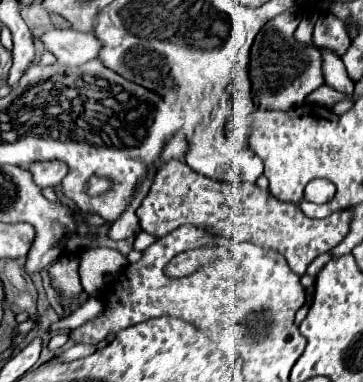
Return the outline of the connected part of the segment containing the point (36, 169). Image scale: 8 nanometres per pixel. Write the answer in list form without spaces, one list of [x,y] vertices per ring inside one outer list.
[[[38,161],[32,163],[30,173],[38,187],[56,187],[66,177],[68,167],[60,165],[60,161]]]

